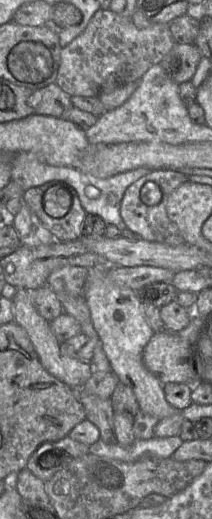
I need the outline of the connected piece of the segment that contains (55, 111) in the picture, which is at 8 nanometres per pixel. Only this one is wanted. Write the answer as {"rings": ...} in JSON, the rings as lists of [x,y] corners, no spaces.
{"rings":[[[56,83],[34,90],[28,103],[34,109],[34,114],[53,117],[61,117],[73,107],[71,96]]]}

